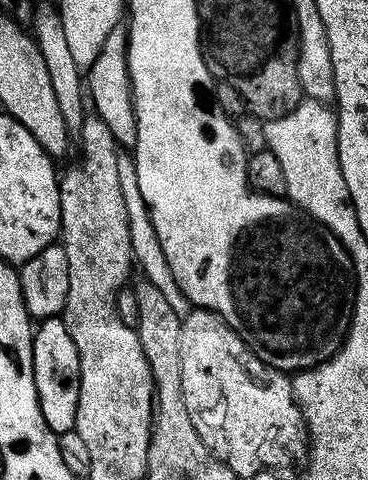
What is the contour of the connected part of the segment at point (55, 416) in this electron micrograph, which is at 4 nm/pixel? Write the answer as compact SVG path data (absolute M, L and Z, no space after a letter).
M60 316L44 318L33 331L33 374L35 391L39 399L39 411L53 433L66 433L74 429L75 411L79 407L79 351L75 351L75 339L67 331Z

